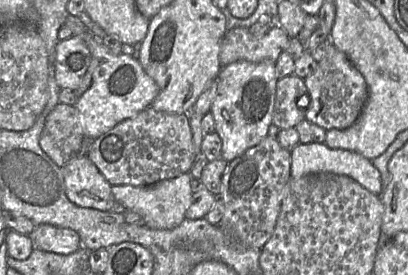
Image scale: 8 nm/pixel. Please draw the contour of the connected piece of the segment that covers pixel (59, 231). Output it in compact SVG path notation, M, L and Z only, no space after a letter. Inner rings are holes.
M49 224L35 225L30 236L34 248L69 255L81 248L81 239L77 232L69 228Z

